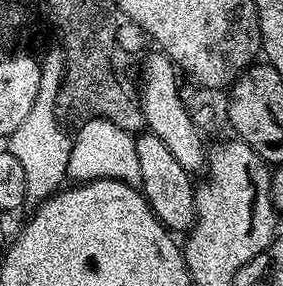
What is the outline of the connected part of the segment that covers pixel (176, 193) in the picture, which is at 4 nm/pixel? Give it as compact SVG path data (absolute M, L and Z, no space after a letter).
M146 130L135 139L136 159L140 162L140 191L148 202L150 211L156 214L159 224L170 229L171 233L189 233L194 227L194 189L191 173L176 162L176 157L160 142L155 132Z

